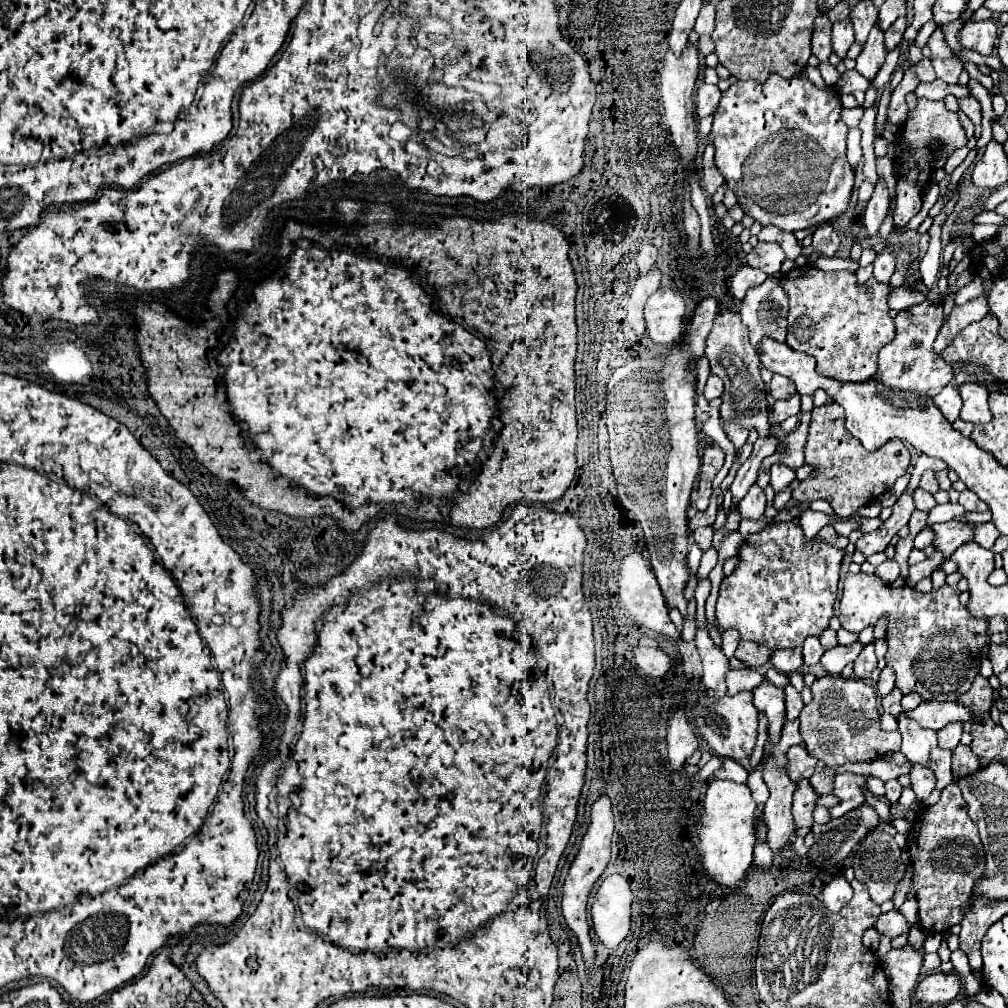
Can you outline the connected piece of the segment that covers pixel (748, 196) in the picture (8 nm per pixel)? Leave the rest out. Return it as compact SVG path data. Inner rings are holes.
M772 73L764 83L750 79L736 81L722 93L710 139L716 147L716 167L724 175L726 185L736 193L738 205L746 215L762 225L798 231L832 221L844 213L854 187L854 169L846 161L848 127L840 121L840 109L842 105L834 91L818 89L804 75L784 79Z

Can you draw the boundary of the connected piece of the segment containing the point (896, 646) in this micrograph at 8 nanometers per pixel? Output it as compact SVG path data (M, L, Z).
M848 573L846 579L844 579L844 593L842 593L842 599L840 599L840 623L842 623L842 627L844 627L846 631L860 633L862 629L876 625L878 619L882 619L882 617L888 619L888 627L886 627L886 641L888 641L886 665L888 665L890 669L894 669L894 673L896 673L896 687L898 687L904 695L910 693L910 691L916 691L916 693L922 695L924 701L954 701L956 695L964 693L964 691L972 685L972 679L976 677L978 665L980 665L980 649L982 649L984 643L986 643L986 625L988 625L988 621L984 619L984 625L982 625L980 619L972 619L972 615L968 615L968 609L958 601L958 589L956 589L956 587L952 587L952 585L942 585L942 587L932 589L932 591L928 591L928 593L920 593L920 591L916 591L916 589L910 587L910 585L902 585L902 587L888 585L888 583L884 583L876 573L874 573L874 575L868 575L868 573L856 573L856 575L854 575L854 573Z

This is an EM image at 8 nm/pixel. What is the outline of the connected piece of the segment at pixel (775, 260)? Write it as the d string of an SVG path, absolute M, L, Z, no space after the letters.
M758 243L752 253L748 255L748 265L762 269L766 275L776 275L780 265L784 263L786 255L780 243Z

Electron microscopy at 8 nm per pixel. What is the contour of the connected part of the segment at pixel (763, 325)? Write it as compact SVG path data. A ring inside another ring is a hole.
M768 277L762 285L752 287L740 307L740 317L750 329L750 343L754 349L758 349L762 337L772 337L776 341L786 339L786 315L788 295L778 277Z

